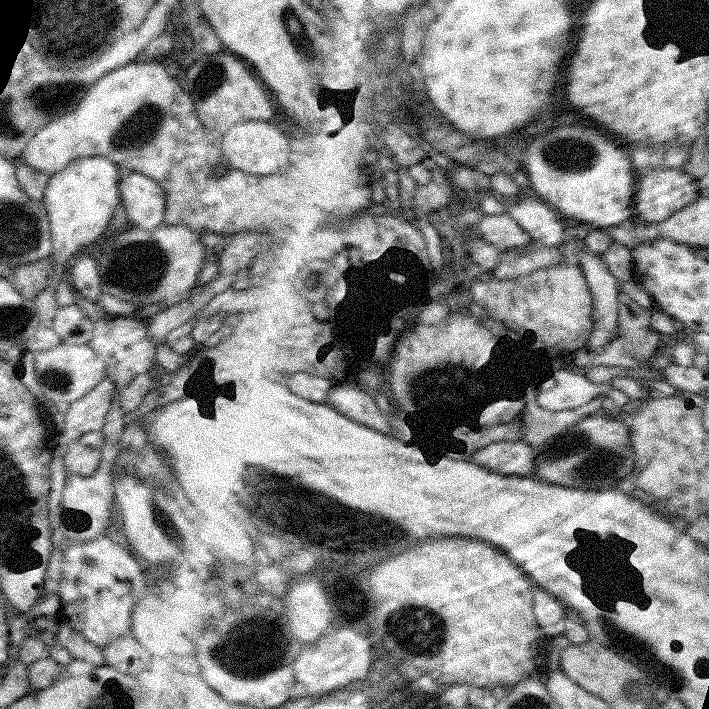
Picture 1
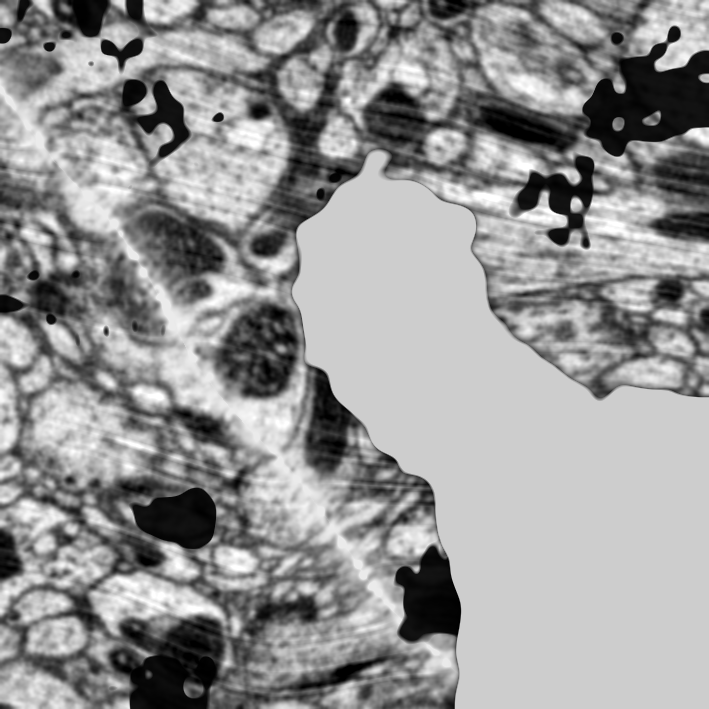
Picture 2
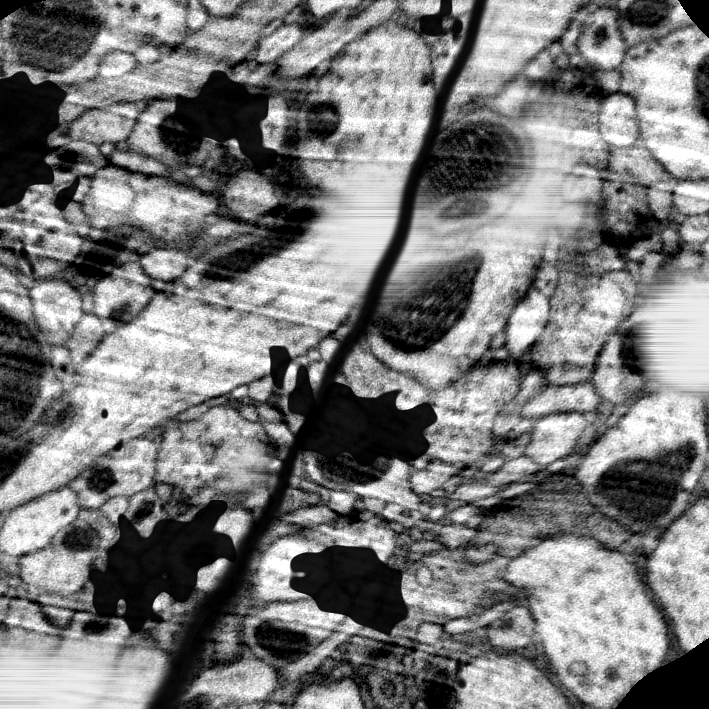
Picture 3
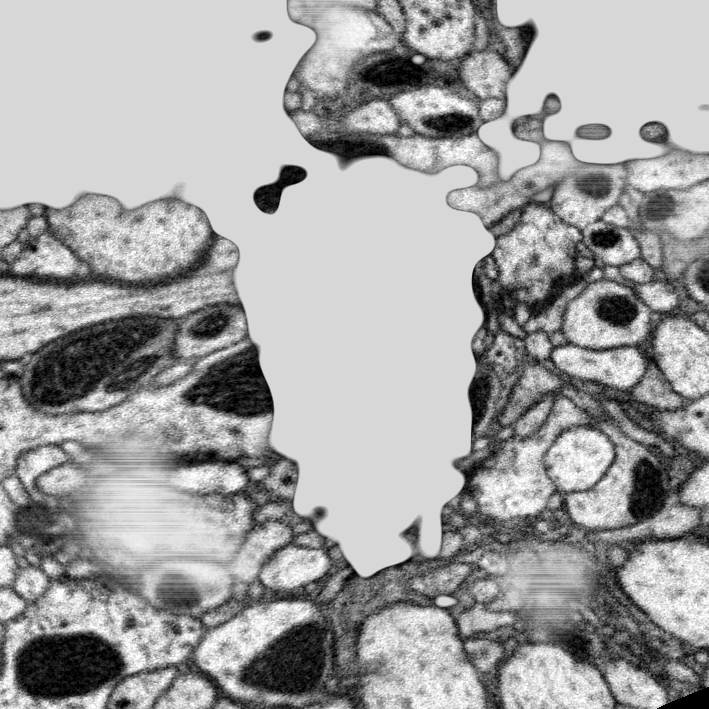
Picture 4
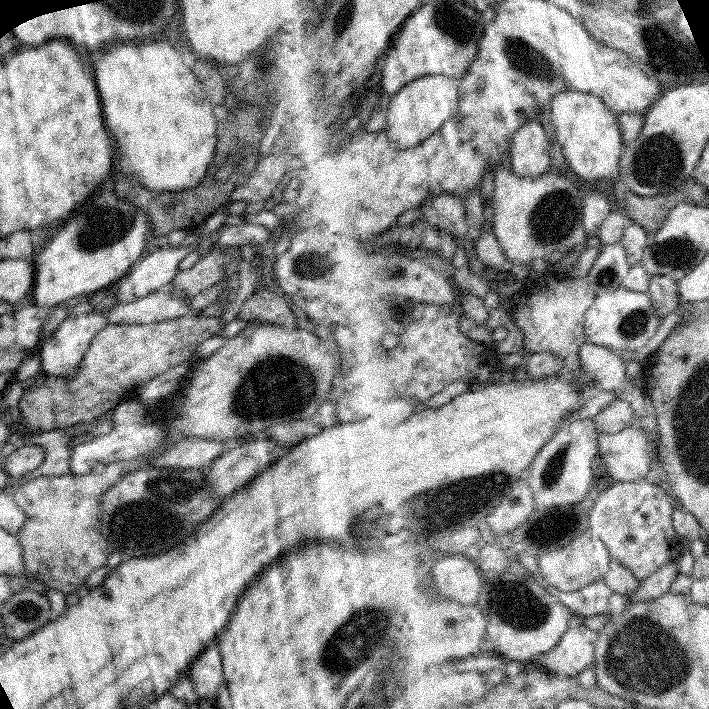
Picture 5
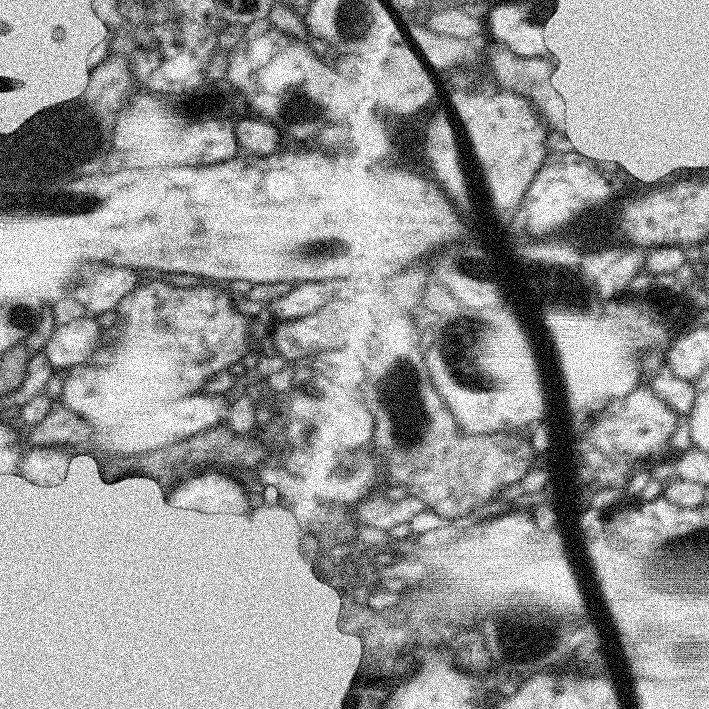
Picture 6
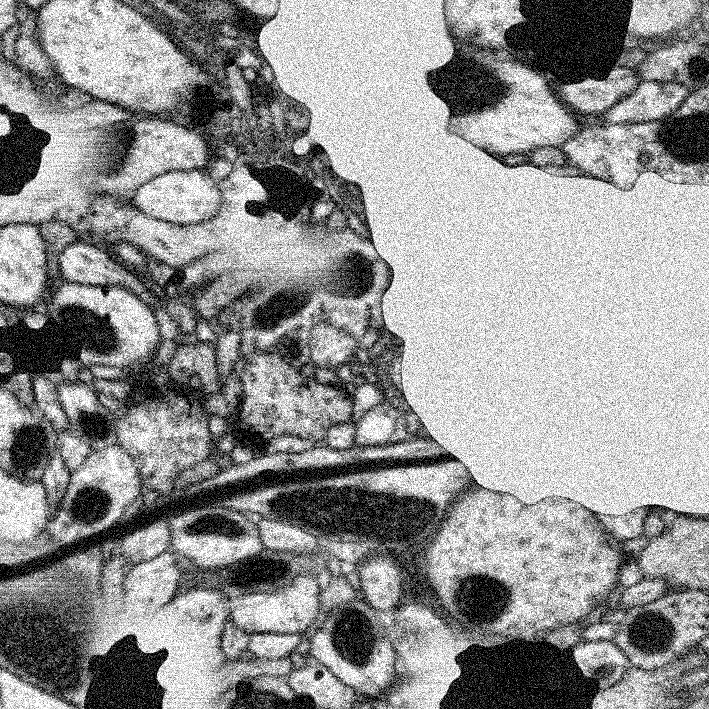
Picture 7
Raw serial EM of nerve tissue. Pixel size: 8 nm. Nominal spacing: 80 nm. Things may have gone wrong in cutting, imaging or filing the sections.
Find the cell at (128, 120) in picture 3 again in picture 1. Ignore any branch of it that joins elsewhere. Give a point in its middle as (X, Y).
(203, 703)

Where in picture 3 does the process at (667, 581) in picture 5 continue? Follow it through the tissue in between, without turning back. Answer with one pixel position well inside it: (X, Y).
(68, 162)

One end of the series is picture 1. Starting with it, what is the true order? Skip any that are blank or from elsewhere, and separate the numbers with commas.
1, 5, 7, 4, 3, 6, 2

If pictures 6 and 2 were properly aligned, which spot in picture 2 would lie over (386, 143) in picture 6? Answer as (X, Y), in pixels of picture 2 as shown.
(317, 136)

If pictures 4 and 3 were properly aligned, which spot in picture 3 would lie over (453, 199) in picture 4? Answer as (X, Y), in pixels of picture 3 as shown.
(201, 352)

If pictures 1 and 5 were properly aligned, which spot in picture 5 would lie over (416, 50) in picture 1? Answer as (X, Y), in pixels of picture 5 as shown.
(216, 106)

